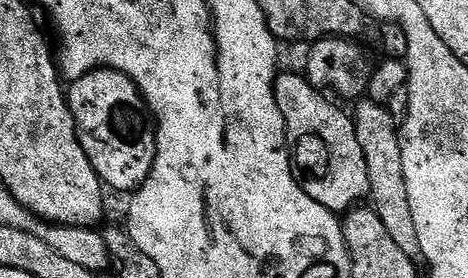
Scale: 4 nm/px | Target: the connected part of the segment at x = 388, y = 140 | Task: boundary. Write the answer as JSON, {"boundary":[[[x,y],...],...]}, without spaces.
{"boundary":[[[362,100],[352,110],[354,129],[358,132],[361,147],[364,148],[365,160],[370,176],[370,193],[374,198],[373,209],[378,211],[388,236],[396,240],[396,245],[409,258],[417,259],[422,253],[420,236],[416,232],[416,220],[412,218],[412,204],[408,202],[408,184],[404,178],[404,152],[399,123],[383,103]]]}

